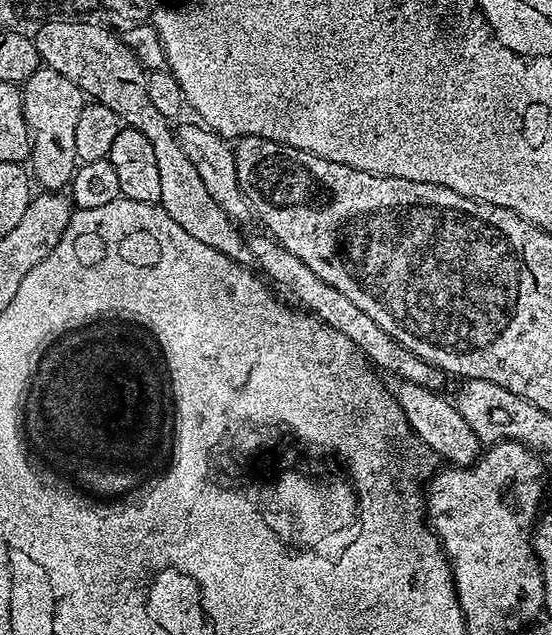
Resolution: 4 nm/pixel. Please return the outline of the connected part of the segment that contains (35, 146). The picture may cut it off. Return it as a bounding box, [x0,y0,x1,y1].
[21,67,87,191]

